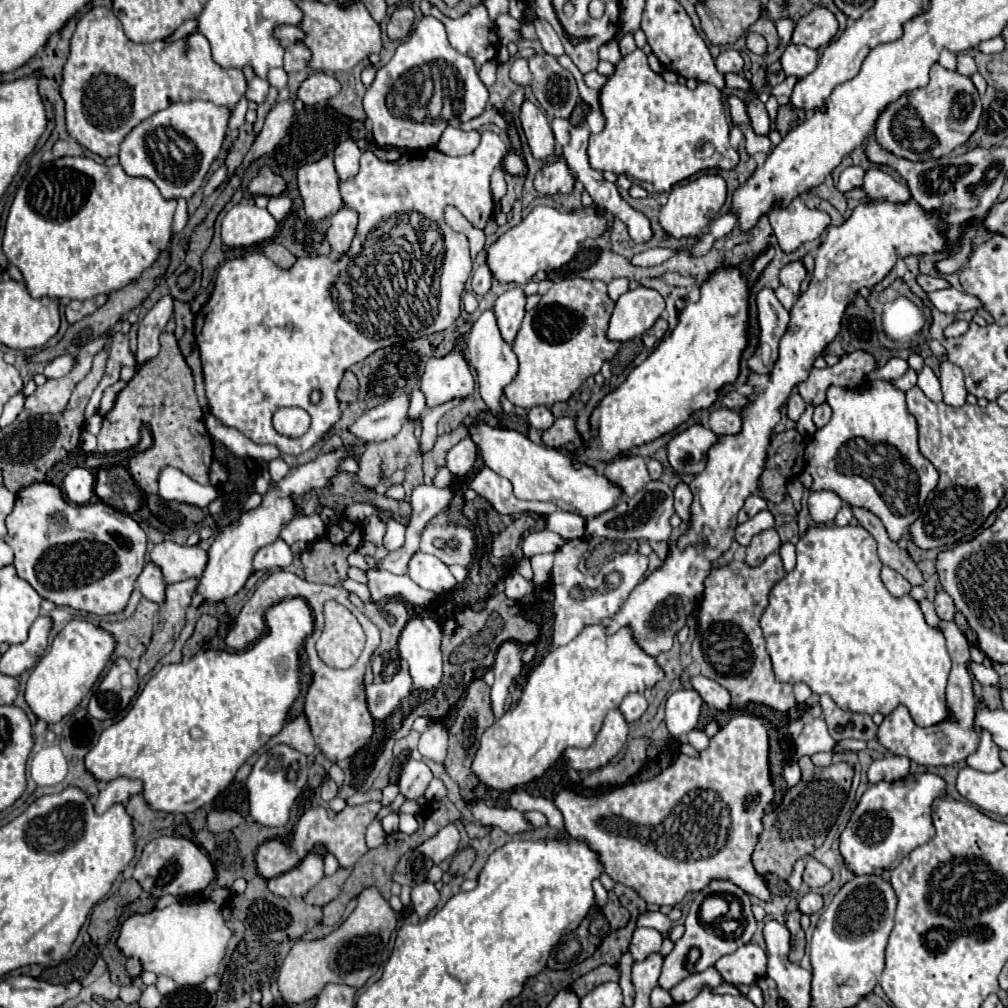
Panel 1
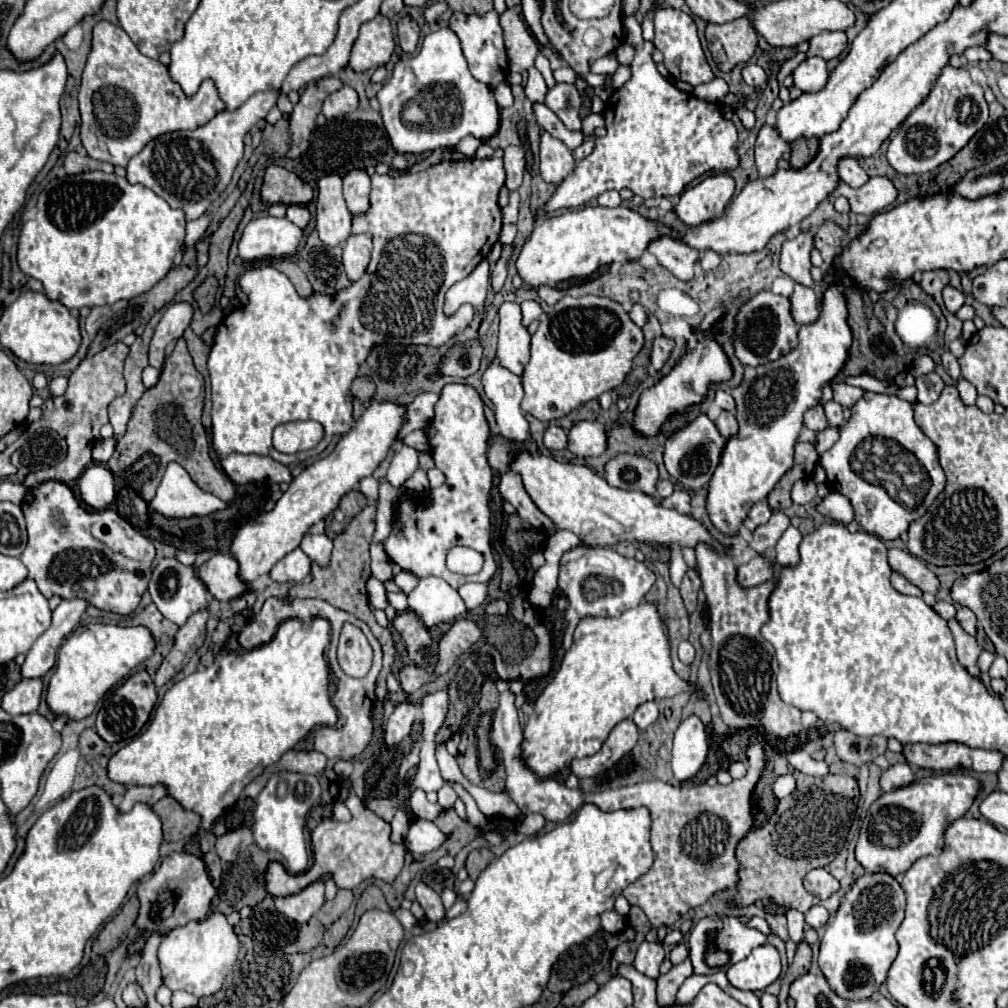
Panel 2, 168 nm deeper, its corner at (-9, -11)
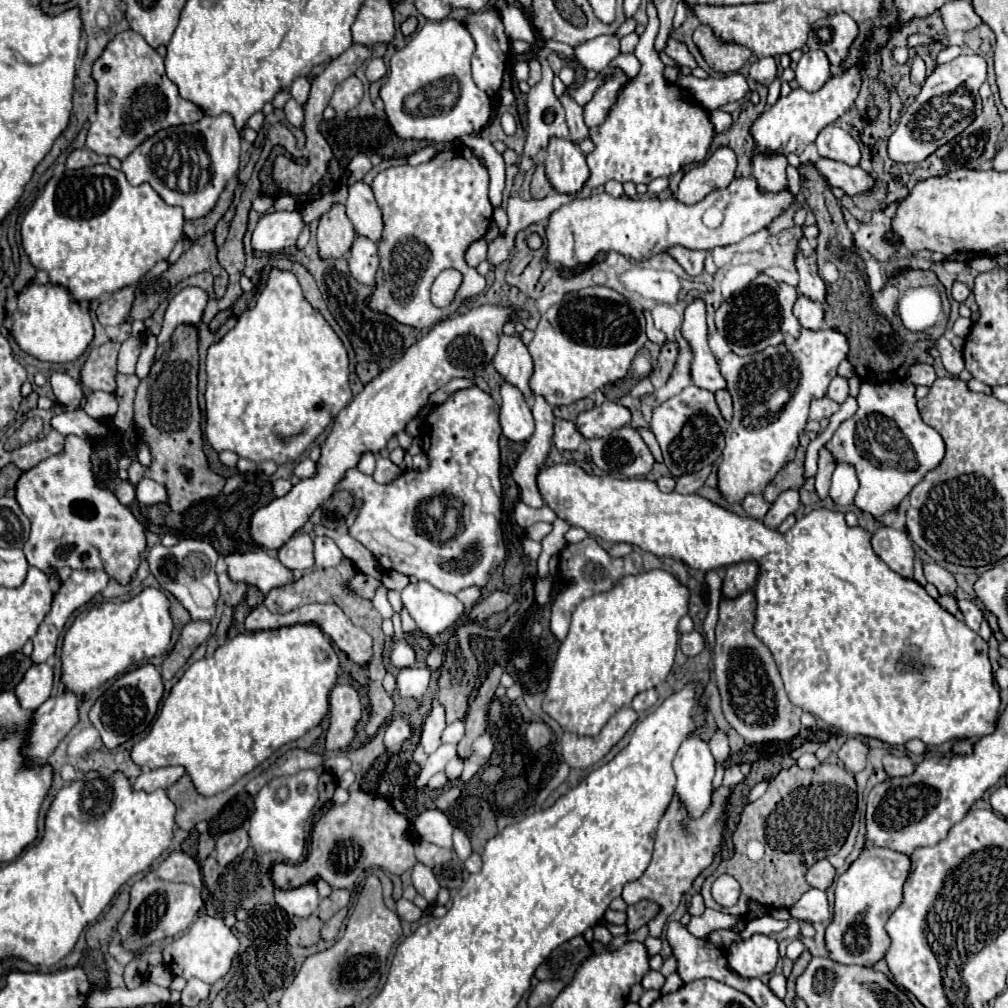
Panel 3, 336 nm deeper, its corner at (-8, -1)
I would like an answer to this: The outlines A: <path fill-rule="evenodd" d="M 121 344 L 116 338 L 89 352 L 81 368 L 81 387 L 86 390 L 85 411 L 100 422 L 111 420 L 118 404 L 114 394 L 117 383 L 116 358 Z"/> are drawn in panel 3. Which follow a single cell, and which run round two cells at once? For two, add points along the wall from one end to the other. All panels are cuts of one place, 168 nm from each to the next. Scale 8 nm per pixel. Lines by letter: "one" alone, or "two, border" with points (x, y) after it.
A: two, border (86, 391), (98, 389), (113, 393)

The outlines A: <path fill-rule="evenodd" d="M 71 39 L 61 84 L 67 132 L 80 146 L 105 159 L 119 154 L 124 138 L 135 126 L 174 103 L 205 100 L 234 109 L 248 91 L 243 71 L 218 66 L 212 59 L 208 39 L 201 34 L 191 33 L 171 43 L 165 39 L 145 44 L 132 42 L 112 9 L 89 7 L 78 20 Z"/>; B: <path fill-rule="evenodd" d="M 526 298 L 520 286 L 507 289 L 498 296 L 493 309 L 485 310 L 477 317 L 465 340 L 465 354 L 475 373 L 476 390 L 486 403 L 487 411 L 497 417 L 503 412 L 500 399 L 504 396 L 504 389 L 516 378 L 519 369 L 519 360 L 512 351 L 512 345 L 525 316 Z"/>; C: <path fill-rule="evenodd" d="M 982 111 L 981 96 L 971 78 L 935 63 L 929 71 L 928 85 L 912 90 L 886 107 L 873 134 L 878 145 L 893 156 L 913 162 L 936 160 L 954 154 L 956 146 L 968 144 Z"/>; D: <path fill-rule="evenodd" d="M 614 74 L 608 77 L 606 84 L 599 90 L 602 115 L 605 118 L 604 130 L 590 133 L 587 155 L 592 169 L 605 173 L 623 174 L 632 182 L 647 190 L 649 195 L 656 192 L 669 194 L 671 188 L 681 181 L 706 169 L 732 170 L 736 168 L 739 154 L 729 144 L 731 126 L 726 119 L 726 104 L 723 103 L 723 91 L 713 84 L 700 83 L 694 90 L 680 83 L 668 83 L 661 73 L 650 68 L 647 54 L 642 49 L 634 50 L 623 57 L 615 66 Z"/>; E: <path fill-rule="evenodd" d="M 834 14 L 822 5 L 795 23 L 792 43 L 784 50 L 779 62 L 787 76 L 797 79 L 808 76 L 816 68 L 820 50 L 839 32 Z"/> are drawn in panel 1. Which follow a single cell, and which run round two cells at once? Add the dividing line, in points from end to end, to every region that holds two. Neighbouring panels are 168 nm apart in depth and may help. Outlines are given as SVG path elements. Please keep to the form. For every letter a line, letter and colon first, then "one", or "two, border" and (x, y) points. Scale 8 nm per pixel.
A: one
B: two, border (493, 309), (499, 333), (511, 345)
C: one
D: one
E: two, border (792, 43), (807, 45), (819, 51)

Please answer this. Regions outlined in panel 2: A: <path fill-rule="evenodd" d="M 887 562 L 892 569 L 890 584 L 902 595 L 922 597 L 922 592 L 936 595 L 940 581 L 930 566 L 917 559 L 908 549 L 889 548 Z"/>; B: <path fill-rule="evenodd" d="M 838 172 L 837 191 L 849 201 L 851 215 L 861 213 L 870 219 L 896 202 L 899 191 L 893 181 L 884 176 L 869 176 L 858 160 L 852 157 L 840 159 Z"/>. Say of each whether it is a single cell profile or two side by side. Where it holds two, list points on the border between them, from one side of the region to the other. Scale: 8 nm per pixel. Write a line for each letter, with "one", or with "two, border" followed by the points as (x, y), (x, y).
A: two, border (892, 572), (900, 574), (914, 584), (921, 592)
B: two, border (870, 176), (857, 188), (852, 188), (844, 181), (840, 181)

